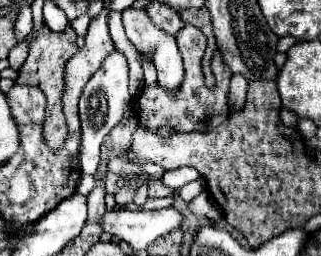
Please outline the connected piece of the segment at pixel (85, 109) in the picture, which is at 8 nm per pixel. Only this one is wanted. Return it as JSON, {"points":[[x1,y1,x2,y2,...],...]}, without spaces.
{"points":[[113,51,111,57,107,57,103,69,91,77,91,81,85,85,81,101,79,101,79,119,81,119,81,147,79,147,79,163,81,171,85,175,93,175,99,165,99,147,103,137,121,121,127,105,129,105,129,91,127,91,127,79,129,79,129,67,127,59]]}

